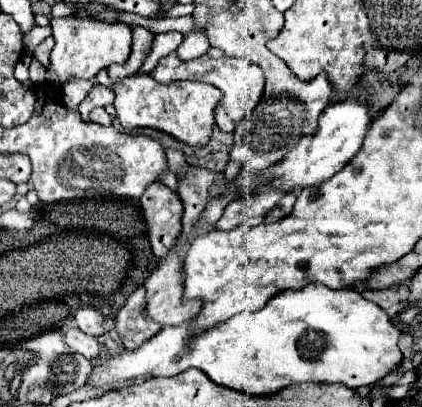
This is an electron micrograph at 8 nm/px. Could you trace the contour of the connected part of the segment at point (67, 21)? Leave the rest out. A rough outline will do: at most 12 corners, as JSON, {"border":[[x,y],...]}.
{"border":[[54,18],[46,82],[94,80],[130,56],[126,24]]}

